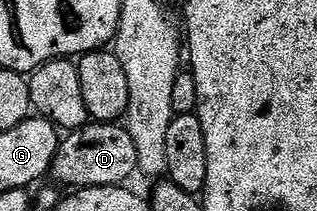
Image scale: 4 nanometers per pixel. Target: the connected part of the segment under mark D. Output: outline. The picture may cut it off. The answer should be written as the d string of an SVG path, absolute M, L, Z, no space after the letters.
M87 122L83 128L73 129L70 136L61 141L58 153L54 159L52 176L55 176L62 184L67 184L67 189L79 188L113 188L127 183L130 175L138 172L138 159L136 158L136 146L132 146L132 134L118 122Z

